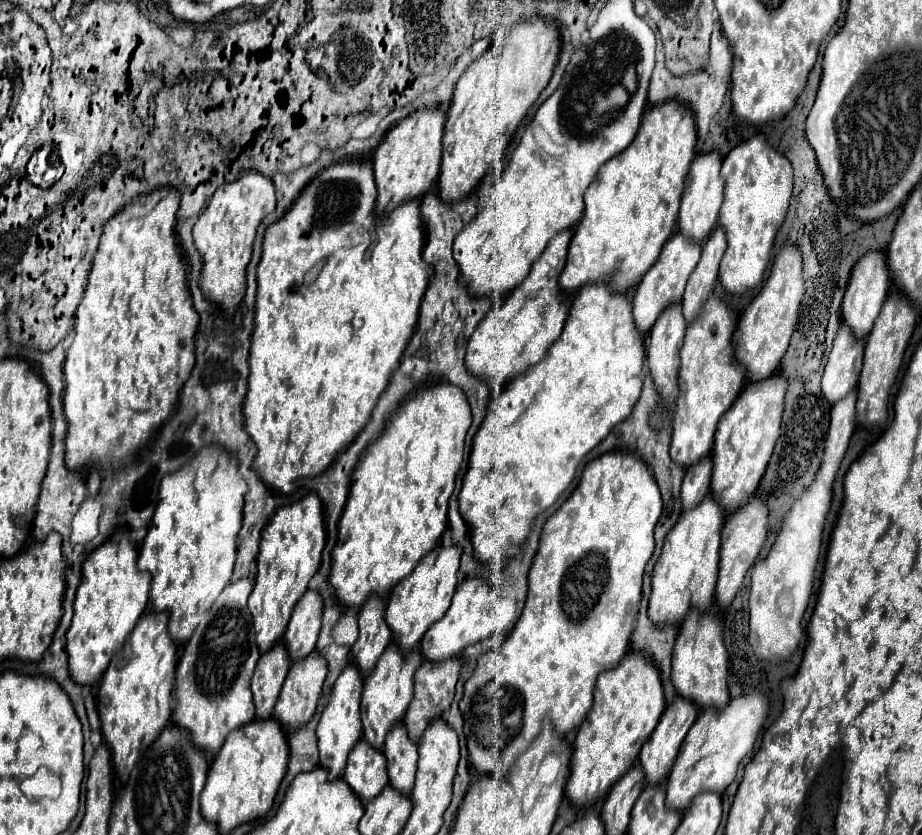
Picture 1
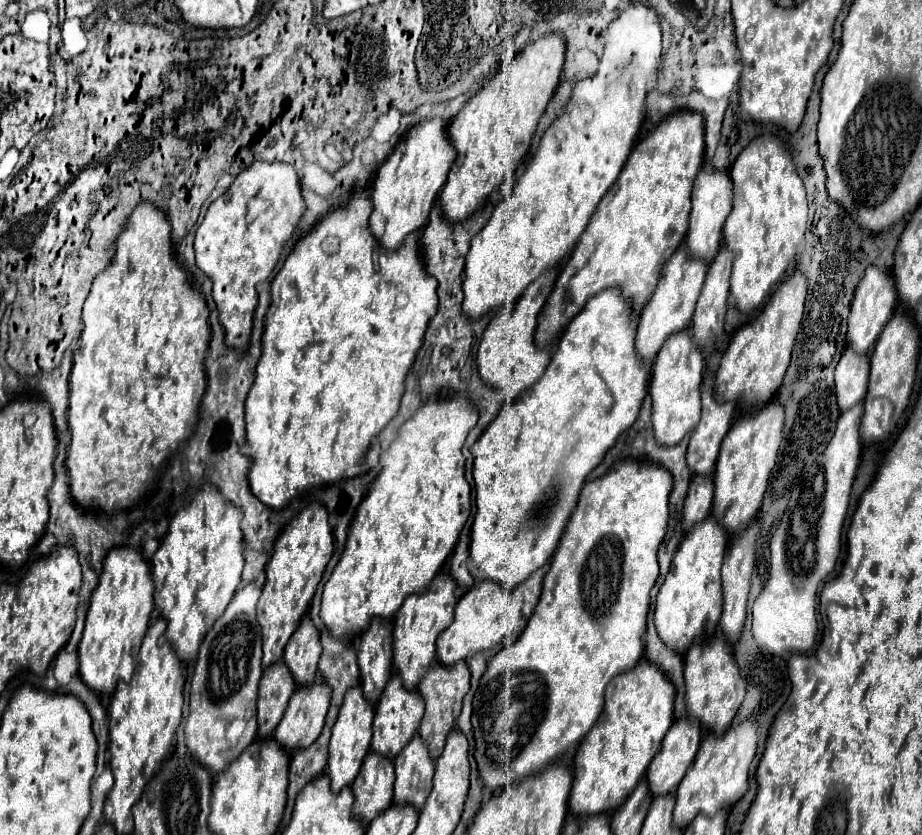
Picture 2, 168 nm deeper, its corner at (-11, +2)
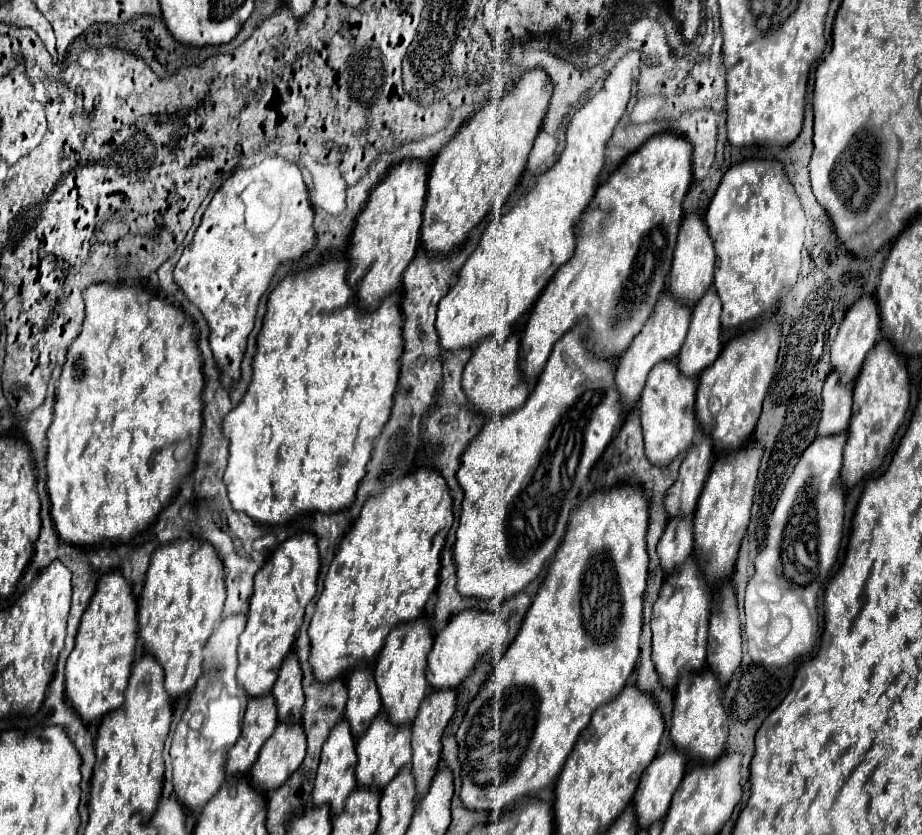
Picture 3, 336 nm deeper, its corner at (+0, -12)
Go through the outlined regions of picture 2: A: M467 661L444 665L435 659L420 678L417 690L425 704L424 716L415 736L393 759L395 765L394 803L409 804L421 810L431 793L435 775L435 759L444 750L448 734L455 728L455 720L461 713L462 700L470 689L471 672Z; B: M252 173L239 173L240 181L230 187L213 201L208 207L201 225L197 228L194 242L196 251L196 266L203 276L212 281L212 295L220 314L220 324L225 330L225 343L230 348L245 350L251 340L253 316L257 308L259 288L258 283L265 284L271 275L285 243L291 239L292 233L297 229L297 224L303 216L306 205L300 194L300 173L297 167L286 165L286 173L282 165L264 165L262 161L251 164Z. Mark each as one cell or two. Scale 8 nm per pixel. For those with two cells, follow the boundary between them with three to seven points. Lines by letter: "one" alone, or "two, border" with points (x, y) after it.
A: two, border (417, 731), (421, 741), (427, 747), (430, 756), (434, 760)
B: one

